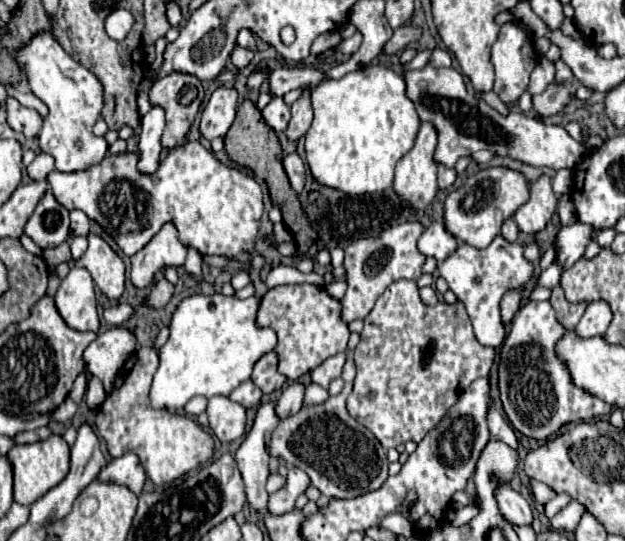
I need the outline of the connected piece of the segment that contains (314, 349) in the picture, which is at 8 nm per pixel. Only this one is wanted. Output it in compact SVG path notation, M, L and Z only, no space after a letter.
M296 284L268 290L260 302L256 324L260 328L272 328L278 334L278 344L274 348L278 356L278 372L290 380L298 380L306 372L312 372L326 358L344 352L350 330L342 322L340 314L340 302L328 296L328 292L320 286Z

